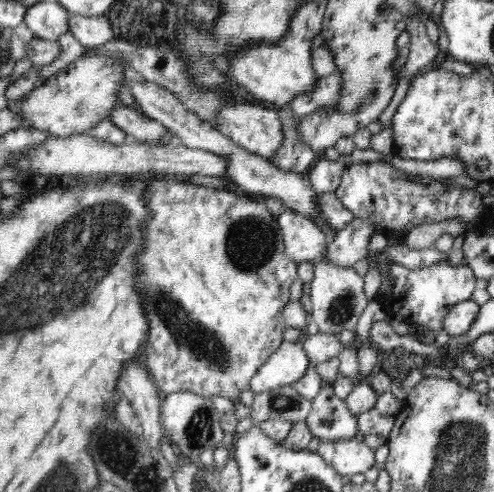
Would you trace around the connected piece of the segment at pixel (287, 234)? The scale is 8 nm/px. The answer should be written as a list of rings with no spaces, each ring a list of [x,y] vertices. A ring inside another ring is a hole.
[[[286,210],[277,216],[284,236],[285,254],[294,262],[313,262],[328,246],[326,234],[310,217]]]

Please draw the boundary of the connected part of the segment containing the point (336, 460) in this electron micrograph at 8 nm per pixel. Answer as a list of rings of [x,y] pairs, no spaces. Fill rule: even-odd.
[[[356,438],[320,441],[317,454],[338,474],[364,474],[375,463],[375,450]]]

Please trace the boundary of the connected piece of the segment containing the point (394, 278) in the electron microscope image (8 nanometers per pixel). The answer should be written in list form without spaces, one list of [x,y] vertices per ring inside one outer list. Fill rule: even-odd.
[[[368,254],[368,266],[376,265],[382,279],[390,278],[393,284],[391,293],[380,299],[380,304],[386,310],[387,315],[404,318],[407,324],[422,327],[422,329],[434,329],[436,333],[443,328],[446,314],[463,300],[471,298],[478,278],[473,270],[465,262],[454,266],[448,258],[423,268],[408,269],[400,263],[388,260],[383,254]]]

